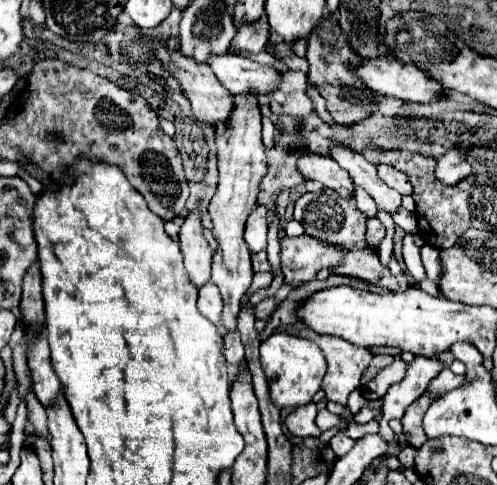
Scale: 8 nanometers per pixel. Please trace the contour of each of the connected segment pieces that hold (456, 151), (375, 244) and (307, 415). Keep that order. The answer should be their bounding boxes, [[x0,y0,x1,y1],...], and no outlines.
[[435,146,471,186],[365,218,385,252],[285,402,321,438]]

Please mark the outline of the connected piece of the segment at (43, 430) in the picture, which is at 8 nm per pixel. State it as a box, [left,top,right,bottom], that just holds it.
[25,388,49,440]

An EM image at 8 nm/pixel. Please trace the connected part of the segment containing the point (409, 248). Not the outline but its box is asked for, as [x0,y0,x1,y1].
[403,232,425,280]

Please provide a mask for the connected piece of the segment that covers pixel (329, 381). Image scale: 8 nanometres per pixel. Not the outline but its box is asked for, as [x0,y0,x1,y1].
[277,324,373,404]

